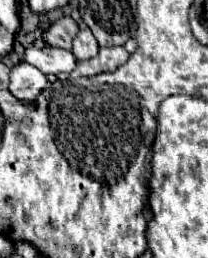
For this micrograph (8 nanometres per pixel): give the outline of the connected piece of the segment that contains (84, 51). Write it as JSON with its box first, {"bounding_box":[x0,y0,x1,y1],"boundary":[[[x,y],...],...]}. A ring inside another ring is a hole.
{"bounding_box":[72,26,98,60],"boundary":[[[82,26],[82,30],[78,32],[78,36],[72,42],[72,52],[74,52],[76,60],[88,60],[98,54],[98,42],[94,40],[90,28]]]}

